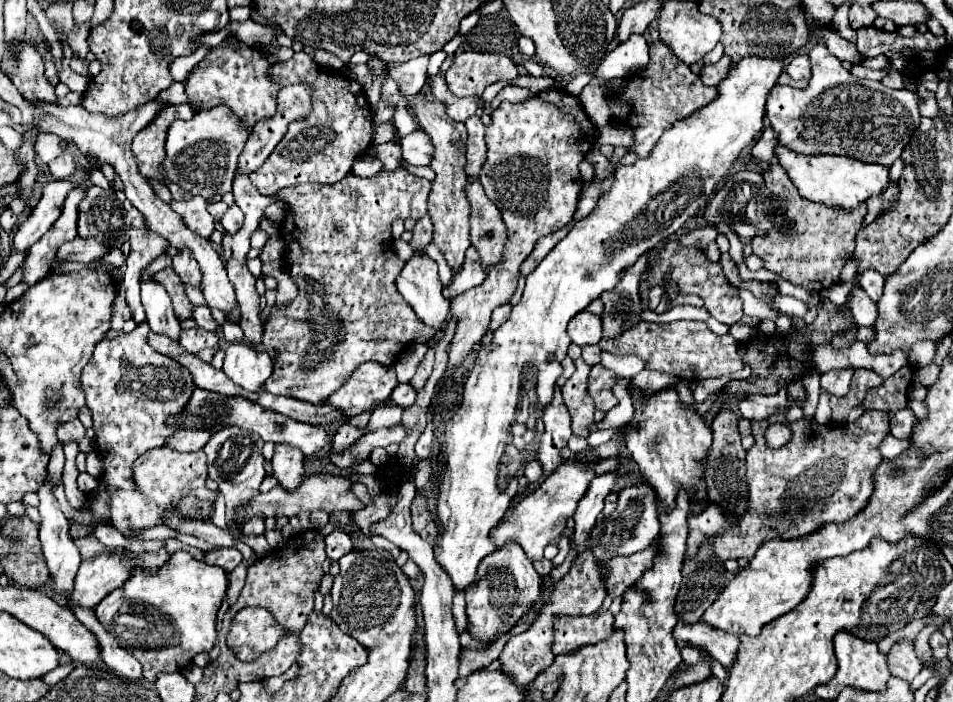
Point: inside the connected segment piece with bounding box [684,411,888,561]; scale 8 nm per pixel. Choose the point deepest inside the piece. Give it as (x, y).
(824, 473)

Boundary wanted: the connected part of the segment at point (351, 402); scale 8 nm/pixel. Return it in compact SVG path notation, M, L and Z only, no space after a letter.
M370 361L360 365L352 373L350 381L342 385L336 393L332 393L328 401L334 407L342 409L346 417L352 417L362 411L370 411L376 401L388 399L396 385L398 385L398 379L392 367Z

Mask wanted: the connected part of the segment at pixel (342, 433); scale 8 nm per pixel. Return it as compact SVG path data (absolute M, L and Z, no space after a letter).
M344 423L344 425L338 429L338 433L334 435L330 451L332 451L332 453L340 453L340 451L346 449L350 443L354 443L362 433L364 433L364 429L358 429L358 427L352 427L352 425Z

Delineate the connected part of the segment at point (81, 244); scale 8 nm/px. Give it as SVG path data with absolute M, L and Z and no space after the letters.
M76 237L70 243L64 243L62 247L56 249L56 259L58 261L80 261L80 263L90 263L102 255L106 255L108 249L102 249L98 241L94 239L80 239Z

